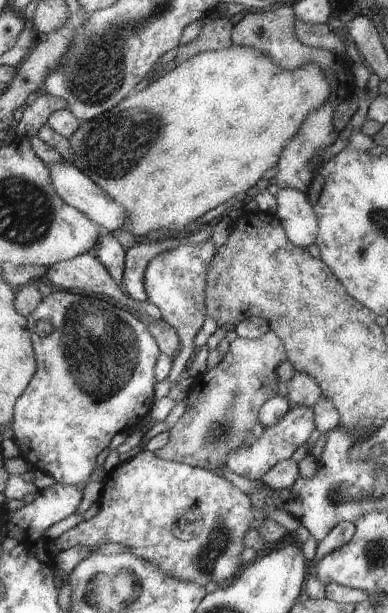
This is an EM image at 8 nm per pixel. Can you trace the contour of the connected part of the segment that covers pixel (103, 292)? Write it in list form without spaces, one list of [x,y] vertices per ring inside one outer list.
[[[88,253],[50,265],[43,277],[54,286],[64,288],[65,291],[82,290],[88,295],[110,296],[110,298],[114,298],[114,300],[118,300],[120,304],[124,305],[130,302],[130,298],[124,296],[125,292],[122,292],[122,285],[107,271],[99,258],[90,256]]]

